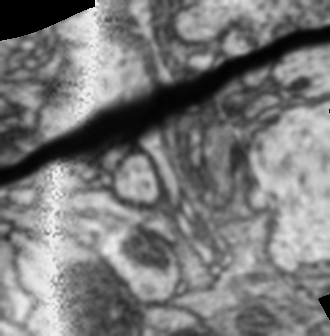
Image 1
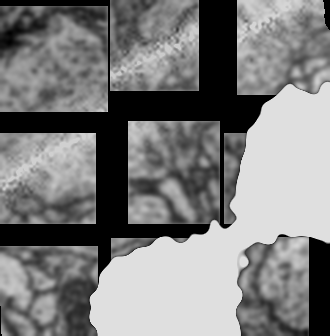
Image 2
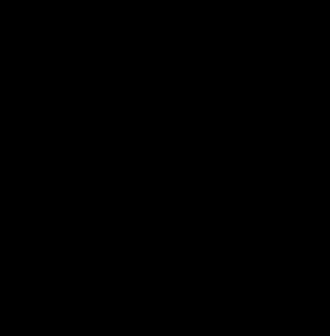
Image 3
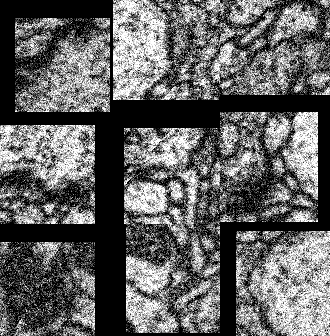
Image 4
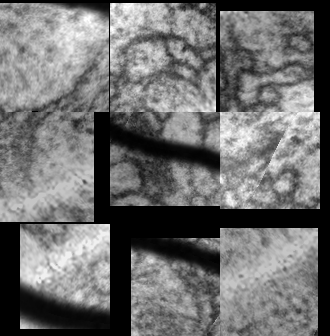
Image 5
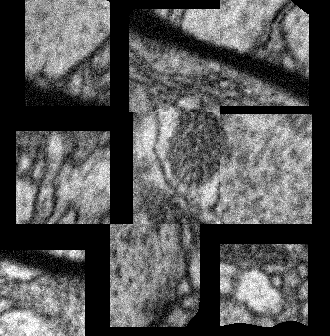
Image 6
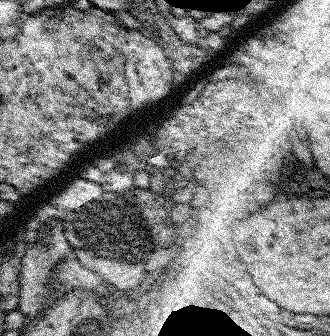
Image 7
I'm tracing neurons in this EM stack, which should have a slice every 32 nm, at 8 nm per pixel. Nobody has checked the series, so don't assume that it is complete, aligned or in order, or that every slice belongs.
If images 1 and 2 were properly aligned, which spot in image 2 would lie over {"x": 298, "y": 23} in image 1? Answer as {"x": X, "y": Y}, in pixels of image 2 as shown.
{"x": 318, "y": 11}

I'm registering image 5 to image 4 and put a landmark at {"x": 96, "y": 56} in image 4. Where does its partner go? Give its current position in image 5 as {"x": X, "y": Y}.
{"x": 246, "y": 246}

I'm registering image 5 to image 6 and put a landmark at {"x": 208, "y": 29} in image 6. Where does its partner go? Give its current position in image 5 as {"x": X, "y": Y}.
{"x": 44, "y": 60}

